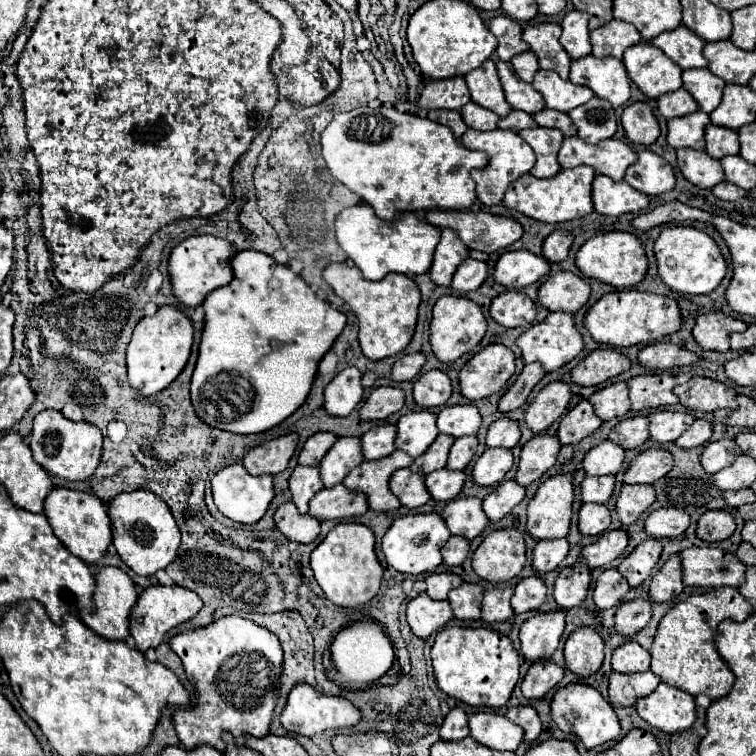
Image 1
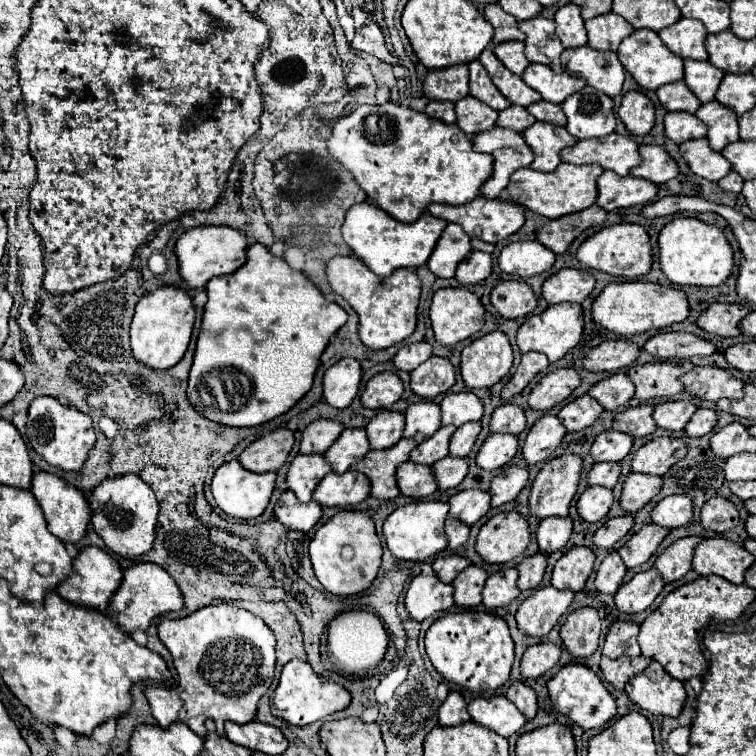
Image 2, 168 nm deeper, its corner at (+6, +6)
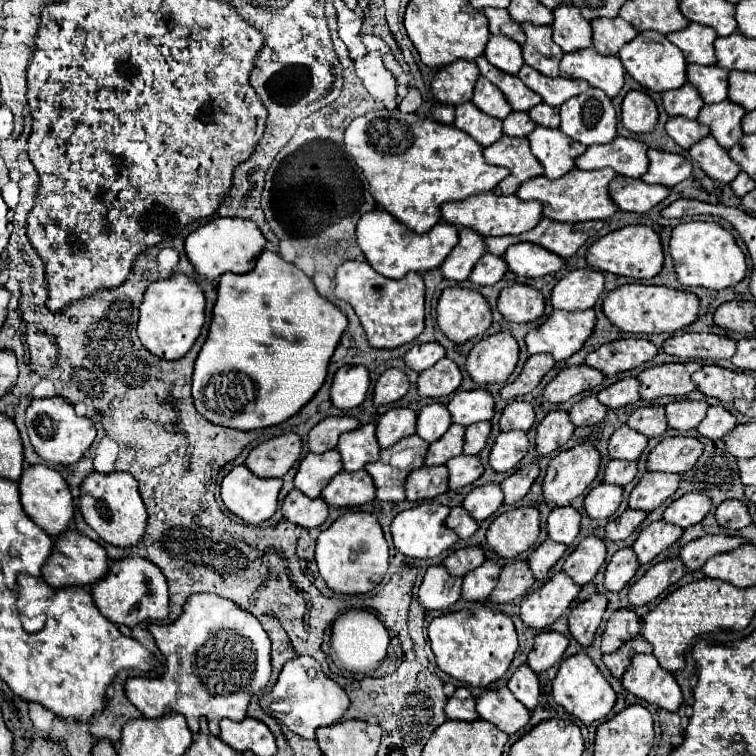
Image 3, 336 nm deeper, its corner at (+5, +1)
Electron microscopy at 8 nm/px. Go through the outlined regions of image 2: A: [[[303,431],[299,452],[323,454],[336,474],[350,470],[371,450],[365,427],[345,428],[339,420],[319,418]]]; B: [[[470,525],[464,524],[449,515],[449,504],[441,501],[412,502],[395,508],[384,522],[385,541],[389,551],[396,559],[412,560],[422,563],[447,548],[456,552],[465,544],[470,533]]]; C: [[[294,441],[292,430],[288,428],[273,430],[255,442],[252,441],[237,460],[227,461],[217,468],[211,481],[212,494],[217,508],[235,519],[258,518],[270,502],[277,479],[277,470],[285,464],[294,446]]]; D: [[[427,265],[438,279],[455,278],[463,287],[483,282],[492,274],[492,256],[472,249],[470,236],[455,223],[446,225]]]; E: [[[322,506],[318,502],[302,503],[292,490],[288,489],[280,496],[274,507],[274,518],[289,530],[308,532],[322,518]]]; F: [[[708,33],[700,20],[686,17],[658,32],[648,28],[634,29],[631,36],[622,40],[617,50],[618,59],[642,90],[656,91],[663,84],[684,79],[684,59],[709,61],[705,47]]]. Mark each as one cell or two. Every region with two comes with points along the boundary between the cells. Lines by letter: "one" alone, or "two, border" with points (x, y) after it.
A: two, border (345, 428), (325, 450), (324, 454)
B: two, border (448, 514), (444, 520), (447, 547)
C: two, border (237, 460), (251, 471), (276, 472)
D: two, border (473, 249), (457, 265), (455, 277)
E: one
F: two, border (657, 32), (661, 40), (683, 59)

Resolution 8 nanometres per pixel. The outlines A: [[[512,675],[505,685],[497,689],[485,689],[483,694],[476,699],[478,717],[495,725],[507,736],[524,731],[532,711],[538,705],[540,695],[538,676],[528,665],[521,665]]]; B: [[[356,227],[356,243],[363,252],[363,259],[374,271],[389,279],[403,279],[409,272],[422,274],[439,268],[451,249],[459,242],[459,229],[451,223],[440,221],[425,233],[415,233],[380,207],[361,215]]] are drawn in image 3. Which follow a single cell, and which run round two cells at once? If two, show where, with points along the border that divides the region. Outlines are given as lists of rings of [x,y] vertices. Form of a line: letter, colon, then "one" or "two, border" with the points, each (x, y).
A: two, border (505, 684), (517, 698), (531, 712)
B: one

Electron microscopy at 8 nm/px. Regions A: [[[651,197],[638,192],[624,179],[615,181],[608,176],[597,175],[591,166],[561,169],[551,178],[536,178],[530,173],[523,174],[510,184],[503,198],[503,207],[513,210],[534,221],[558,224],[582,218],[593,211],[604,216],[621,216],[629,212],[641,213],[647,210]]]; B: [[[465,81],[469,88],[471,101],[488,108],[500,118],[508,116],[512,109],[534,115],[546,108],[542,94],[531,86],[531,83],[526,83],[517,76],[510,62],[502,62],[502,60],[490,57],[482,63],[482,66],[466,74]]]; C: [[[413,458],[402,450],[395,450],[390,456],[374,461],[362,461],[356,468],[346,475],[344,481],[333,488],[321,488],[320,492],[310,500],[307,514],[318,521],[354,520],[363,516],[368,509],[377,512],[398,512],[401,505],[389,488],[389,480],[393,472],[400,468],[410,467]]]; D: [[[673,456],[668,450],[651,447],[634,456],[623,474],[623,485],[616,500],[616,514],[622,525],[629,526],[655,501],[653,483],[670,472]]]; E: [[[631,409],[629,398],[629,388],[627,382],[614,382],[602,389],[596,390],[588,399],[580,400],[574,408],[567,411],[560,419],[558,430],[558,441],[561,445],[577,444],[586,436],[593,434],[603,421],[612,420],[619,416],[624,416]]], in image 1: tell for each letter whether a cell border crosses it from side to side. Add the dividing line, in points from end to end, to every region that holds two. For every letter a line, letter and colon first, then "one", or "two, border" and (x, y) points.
A: two, border (596, 174), (591, 182), (590, 191), (594, 210)
B: two, border (495, 59), (494, 62), (505, 100), (513, 108)
C: two, border (341, 484), (352, 491), (359, 491), (366, 499), (369, 508)
D: two, border (623, 484), (650, 483), (652, 485)
E: two, border (587, 399), (596, 415), (602, 421)

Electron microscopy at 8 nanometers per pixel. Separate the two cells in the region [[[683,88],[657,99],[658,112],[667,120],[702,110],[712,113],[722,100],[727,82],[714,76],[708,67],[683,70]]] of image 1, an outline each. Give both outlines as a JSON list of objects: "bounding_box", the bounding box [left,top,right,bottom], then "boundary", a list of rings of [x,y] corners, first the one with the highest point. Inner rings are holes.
[{"bounding_box":[681,67,727,115],"boundary":[[[708,67],[683,70],[681,78],[683,88],[698,102],[702,112],[710,115],[720,105],[727,82],[714,76]]]},{"bounding_box":[657,88,699,120],"boundary":[[[684,88],[663,94],[657,102],[658,112],[667,120],[693,114],[699,110],[698,102],[695,102],[694,97]]]}]

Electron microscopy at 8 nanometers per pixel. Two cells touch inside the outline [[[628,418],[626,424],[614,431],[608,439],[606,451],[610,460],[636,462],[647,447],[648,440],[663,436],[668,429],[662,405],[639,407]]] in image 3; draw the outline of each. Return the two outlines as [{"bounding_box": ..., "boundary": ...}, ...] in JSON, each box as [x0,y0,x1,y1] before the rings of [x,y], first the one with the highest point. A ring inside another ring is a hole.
[{"bounding_box":[626,404,668,440],"boundary":[[[651,404],[639,407],[628,418],[626,425],[641,435],[645,435],[647,440],[663,436],[668,429],[665,408],[662,405]]]},{"bounding_box":[606,424,648,462],"boundary":[[[624,424],[613,432],[608,439],[606,451],[610,460],[624,460],[636,462],[643,450],[647,447],[648,440],[645,435],[631,429]]]}]

